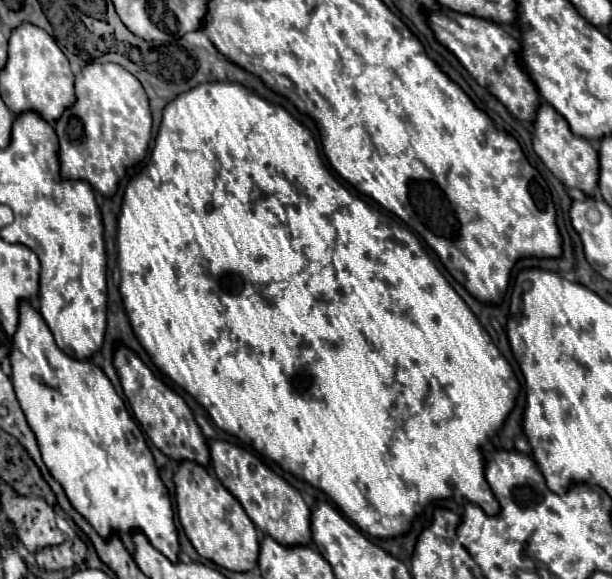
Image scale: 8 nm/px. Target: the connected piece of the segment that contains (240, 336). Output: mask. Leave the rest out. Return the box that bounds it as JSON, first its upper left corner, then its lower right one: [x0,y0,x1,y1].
[117,83,519,539]

